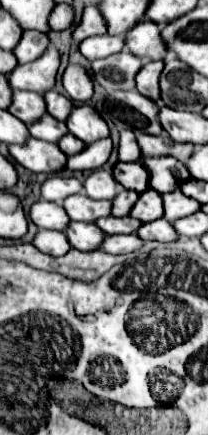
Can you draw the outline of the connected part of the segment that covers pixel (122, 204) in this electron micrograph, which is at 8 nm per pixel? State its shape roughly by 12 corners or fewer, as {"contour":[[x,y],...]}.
{"contour":[[119,191],[111,215],[123,217],[131,211],[139,193]]}

